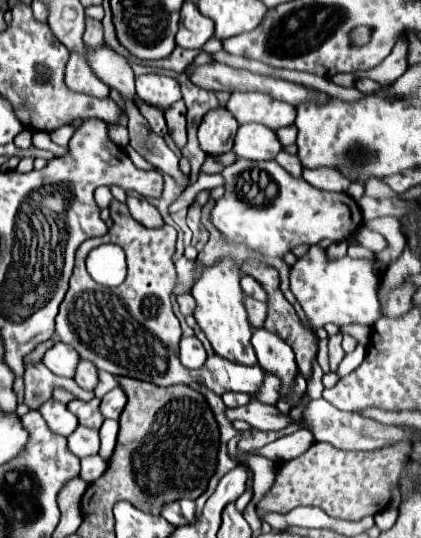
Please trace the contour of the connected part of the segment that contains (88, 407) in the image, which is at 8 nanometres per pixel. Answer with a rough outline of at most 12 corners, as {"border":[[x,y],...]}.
{"border":[[98,398],[90,402],[72,400],[68,408],[82,426],[94,430],[106,418],[100,412]]}

